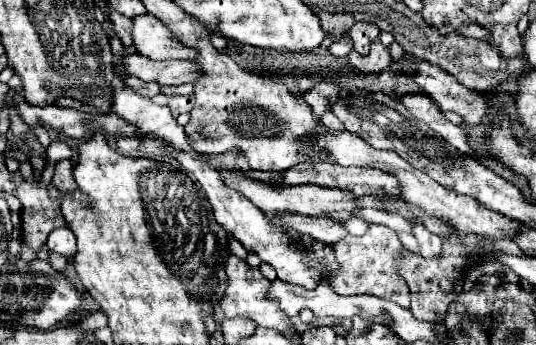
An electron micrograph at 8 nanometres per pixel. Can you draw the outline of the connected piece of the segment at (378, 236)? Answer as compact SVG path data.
M371 225L367 235L359 239L343 239L335 245L335 255L343 265L337 277L329 277L329 285L339 293L367 293L381 299L389 299L401 307L409 307L407 283L397 273L397 261L403 257L399 237L385 225Z

